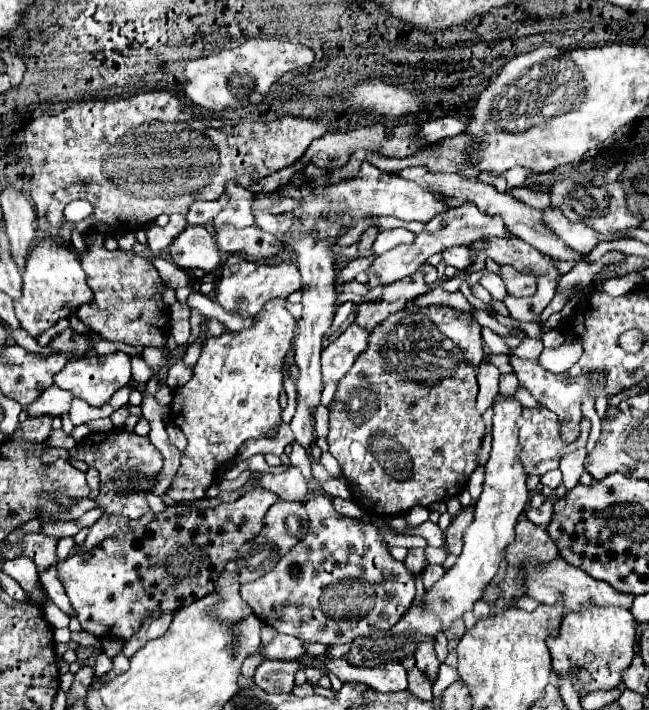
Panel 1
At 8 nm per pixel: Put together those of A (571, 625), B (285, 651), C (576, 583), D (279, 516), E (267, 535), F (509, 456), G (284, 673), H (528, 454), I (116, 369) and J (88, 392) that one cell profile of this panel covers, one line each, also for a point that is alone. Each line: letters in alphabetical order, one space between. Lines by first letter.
A
B
C
D E
F
G
H
I J

